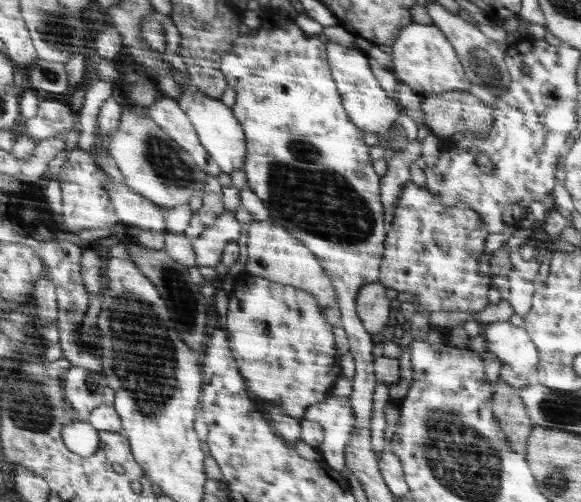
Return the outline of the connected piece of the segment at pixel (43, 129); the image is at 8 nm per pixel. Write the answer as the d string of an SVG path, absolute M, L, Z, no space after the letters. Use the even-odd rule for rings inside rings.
M54 98L40 102L35 117L25 121L25 133L41 141L49 137L67 135L78 124L78 117L72 108Z

